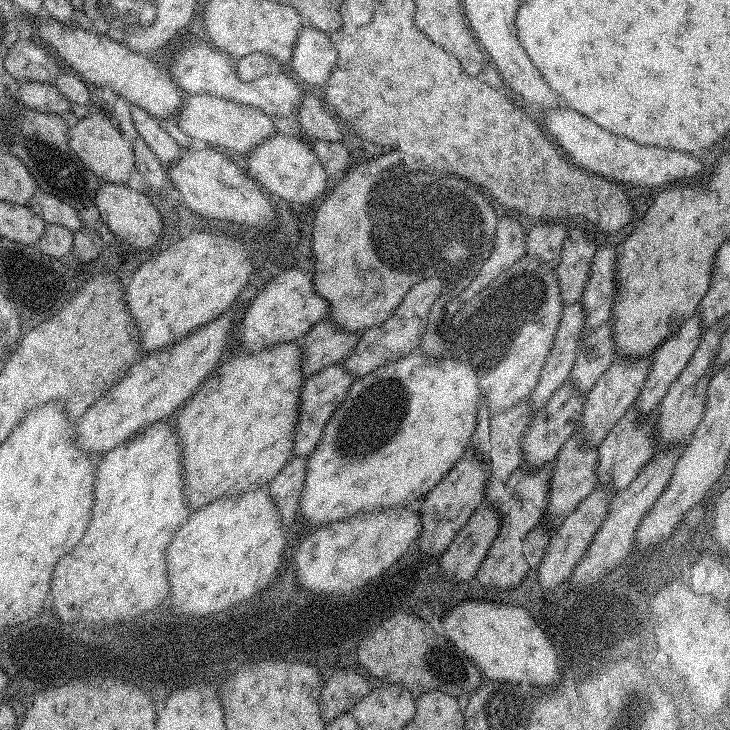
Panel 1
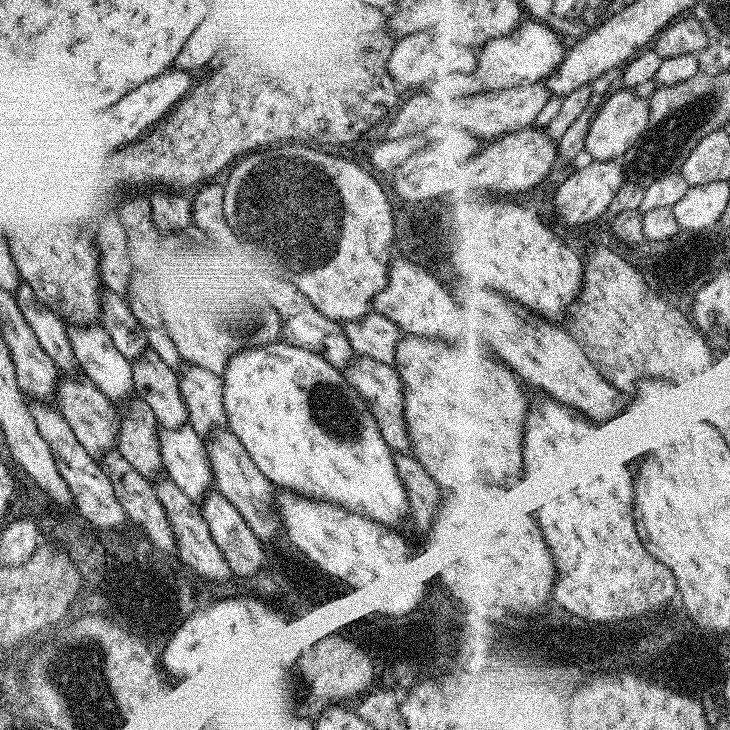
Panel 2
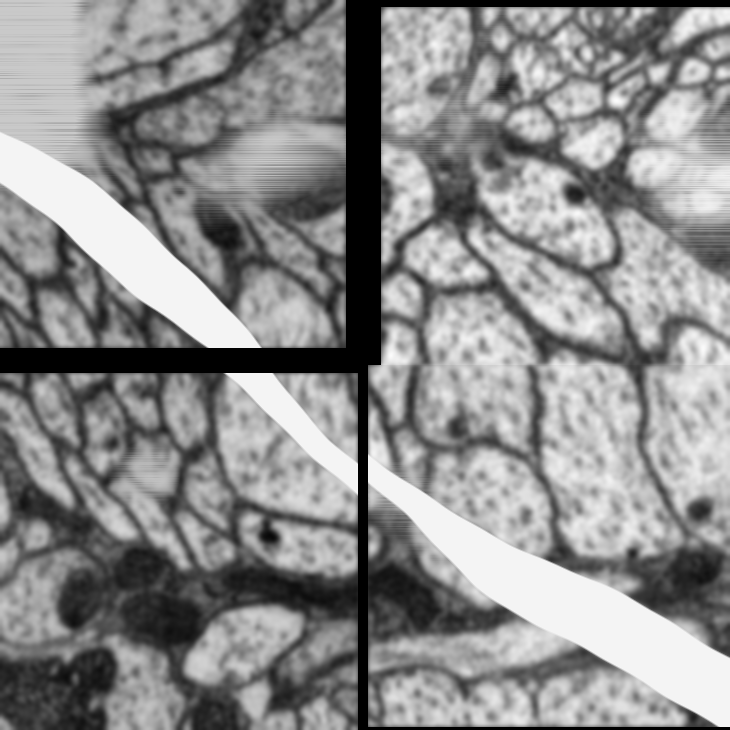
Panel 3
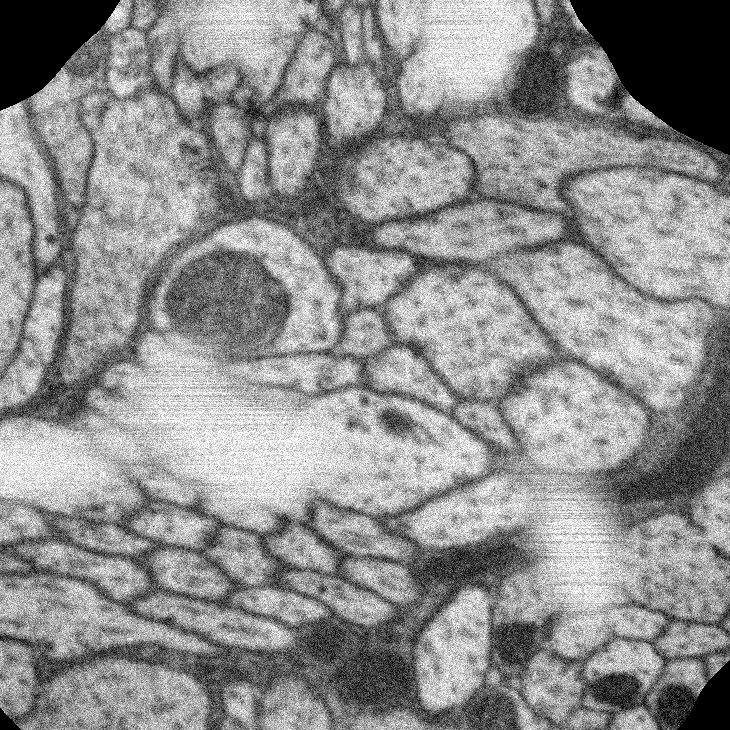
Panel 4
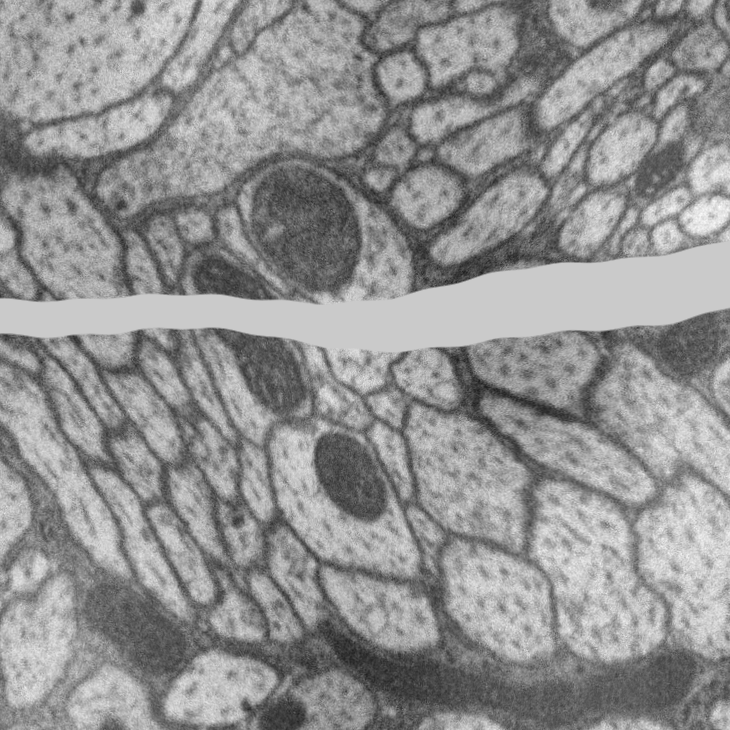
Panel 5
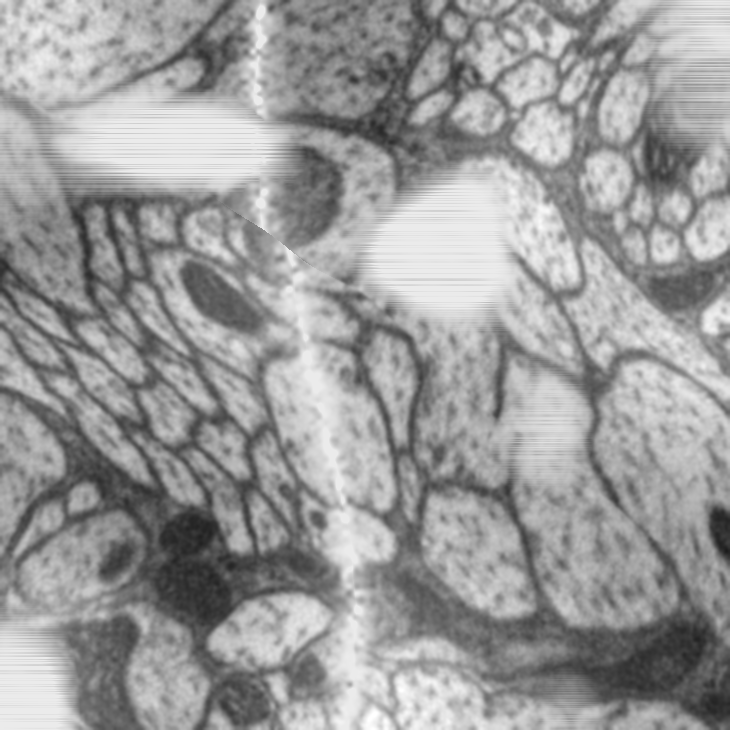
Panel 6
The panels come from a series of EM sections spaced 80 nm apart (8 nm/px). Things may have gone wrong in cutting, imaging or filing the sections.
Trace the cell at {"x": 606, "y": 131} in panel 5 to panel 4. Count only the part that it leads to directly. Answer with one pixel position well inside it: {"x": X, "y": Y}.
{"x": 400, "y": 1}

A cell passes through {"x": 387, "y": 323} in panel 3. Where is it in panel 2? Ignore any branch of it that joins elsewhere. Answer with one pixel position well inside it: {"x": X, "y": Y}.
{"x": 381, "y": 385}

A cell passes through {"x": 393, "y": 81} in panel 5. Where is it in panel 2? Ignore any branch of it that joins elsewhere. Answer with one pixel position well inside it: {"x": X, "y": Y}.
{"x": 411, "y": 65}

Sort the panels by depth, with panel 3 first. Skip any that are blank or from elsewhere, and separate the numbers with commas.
3, 6, 4, 2, 1, 5

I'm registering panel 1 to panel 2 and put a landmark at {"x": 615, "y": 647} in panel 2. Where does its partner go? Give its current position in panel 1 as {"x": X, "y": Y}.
{"x": 114, "y": 634}

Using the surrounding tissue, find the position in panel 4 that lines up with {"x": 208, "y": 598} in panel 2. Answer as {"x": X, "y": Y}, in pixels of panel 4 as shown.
{"x": 415, "y": 645}

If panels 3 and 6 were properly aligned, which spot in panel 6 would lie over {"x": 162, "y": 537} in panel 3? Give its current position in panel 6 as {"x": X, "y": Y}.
{"x": 224, "y": 501}

